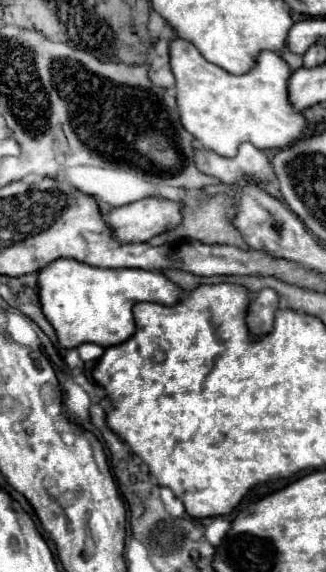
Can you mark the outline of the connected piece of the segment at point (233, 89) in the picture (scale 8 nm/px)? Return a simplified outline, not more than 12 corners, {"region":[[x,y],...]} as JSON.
{"region":[[170,43],[184,129],[234,157],[284,149],[308,121],[274,51],[232,75]]}

